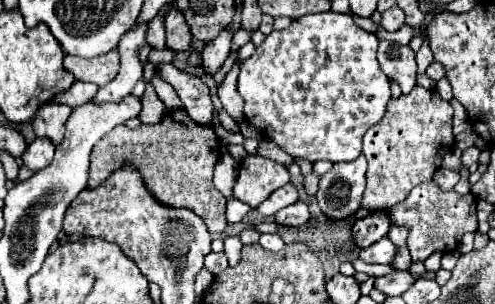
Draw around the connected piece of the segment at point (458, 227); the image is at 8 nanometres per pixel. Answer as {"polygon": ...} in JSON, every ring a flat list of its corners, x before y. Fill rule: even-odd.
{"polygon":[[434,182,418,184,418,188,414,188,406,200,402,200,402,204,396,204,386,210,392,216,392,224,410,226,406,244,408,244,412,260,426,260,434,250,450,252,460,244,460,240,466,232,478,230,476,198,472,194,462,196,454,190,442,192,442,190,438,190,438,186]]}

